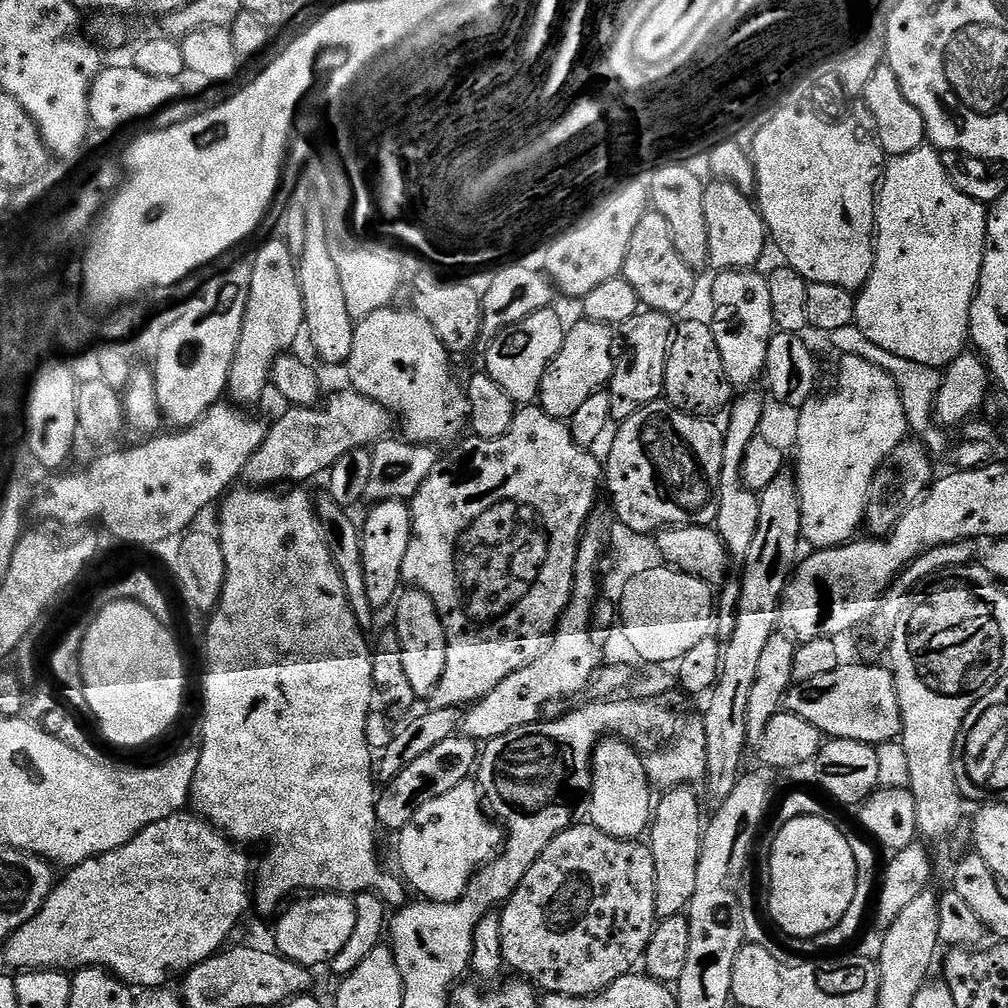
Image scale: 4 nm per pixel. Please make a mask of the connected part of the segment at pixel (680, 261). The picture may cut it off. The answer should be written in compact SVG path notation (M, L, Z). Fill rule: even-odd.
M649 210L642 222L638 222L638 230L634 230L634 238L630 240L622 279L634 286L641 305L654 312L677 314L691 302L696 276L697 273L684 261L682 254L674 250L674 238L670 234L670 226L666 226L666 218L655 210Z

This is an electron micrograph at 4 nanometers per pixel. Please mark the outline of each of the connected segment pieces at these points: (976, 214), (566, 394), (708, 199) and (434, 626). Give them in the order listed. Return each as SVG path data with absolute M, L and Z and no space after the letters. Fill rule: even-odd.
M931 146L887 161L876 201L876 257L872 273L856 296L854 323L875 345L901 358L943 370L969 347L970 310L982 274L989 209L962 194L948 177L941 153Z
M581 319L567 329L562 350L550 362L540 383L539 407L555 420L567 421L590 398L590 394L601 391L611 381L617 361L612 360L612 332L606 324Z
M712 182L704 190L704 206L706 209L706 234L710 234L708 247L708 264L716 270L752 270L764 256L764 247L769 247L768 227L760 216L760 209L742 190L732 184Z
M415 586L399 593L394 604L395 608L396 624L394 624L394 631L400 639L402 666L406 670L406 678L417 697L431 697L433 689L436 688L437 682L442 676L442 670L446 670L448 643L444 633L444 624L440 621L440 615L432 599Z

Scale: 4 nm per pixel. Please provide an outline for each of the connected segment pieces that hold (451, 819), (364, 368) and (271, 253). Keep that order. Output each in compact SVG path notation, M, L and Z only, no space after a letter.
M475 779L462 781L454 790L426 802L398 833L399 871L411 887L413 884L424 895L421 897L425 901L450 904L460 899L477 873L501 851L501 825L488 821L480 805L479 790Z
M389 306L370 314L359 321L354 330L354 346L350 350L350 358L346 361L348 380L355 391L366 398L386 406L393 417L404 427L403 439L410 444L426 444L429 446L451 445L461 439L460 431L466 428L468 419L468 394L456 381L452 373L452 360L448 348L434 334L434 326L426 322L414 310L399 312L396 306Z
M284 238L268 240L256 252L256 257L250 260L252 277L250 278L250 298L246 302L246 314L242 318L242 338L238 338L238 350L234 354L234 362L230 366L228 375L227 395L237 405L249 406L256 404L264 396L264 391L269 391L272 378L272 363L278 357L285 355L288 348L305 331L304 327L304 303L302 302L302 290L300 289L300 274L298 260L291 256L287 242Z

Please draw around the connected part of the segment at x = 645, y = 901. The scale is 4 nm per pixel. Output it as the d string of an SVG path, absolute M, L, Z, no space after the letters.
M591 822L577 823L565 832L559 832L554 839L542 850L542 854L530 866L526 878L514 890L514 894L506 901L502 908L501 922L501 946L505 965L514 968L516 973L525 979L532 981L543 993L560 993L566 997L588 997L605 991L614 981L629 975L632 968L641 963L644 952L652 940L652 934L656 930L658 917L656 915L656 875L654 874L654 858L651 847L644 842L631 840L615 840L598 830Z

